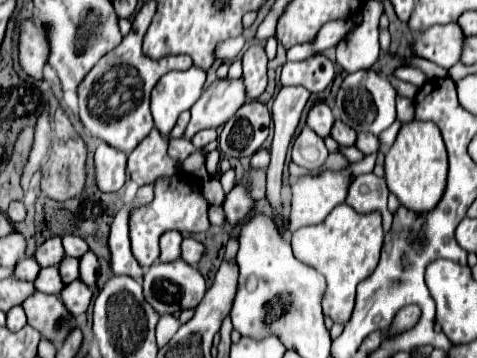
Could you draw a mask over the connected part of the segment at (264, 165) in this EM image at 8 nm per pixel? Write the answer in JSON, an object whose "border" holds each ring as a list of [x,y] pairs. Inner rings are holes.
{"border":[[[262,148],[258,150],[252,158],[250,158],[250,170],[268,170],[268,164],[270,164],[270,150]]]}

